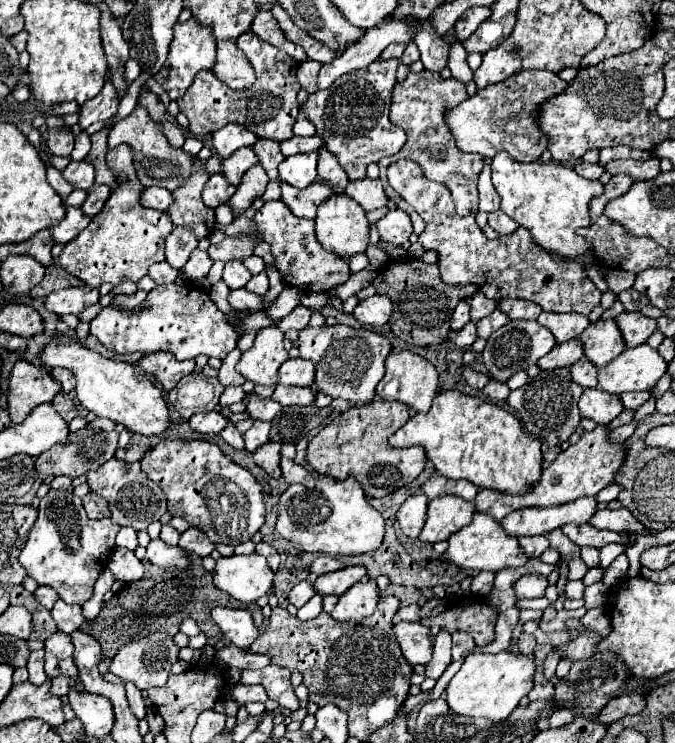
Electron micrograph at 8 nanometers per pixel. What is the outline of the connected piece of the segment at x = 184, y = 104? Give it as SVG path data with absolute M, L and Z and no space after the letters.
M245 32L239 36L239 48L245 52L249 58L251 66L255 68L257 80L249 90L231 90L223 82L217 80L211 70L201 70L189 90L183 94L181 100L177 100L179 110L189 118L189 132L197 136L213 134L215 130L223 128L229 122L237 122L257 134L259 138L267 140L287 140L293 136L293 124L299 114L299 102L297 102L297 92L299 92L299 80L295 76L297 62L285 62L279 60L279 48L273 48L271 44L265 44L259 36Z

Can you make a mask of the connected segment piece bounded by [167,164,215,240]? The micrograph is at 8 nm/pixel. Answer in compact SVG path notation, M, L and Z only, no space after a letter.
M195 164L193 176L173 192L175 202L167 210L175 226L191 228L199 240L209 238L215 230L215 212L211 208L205 208L201 200L201 192L207 180L209 176L203 164Z

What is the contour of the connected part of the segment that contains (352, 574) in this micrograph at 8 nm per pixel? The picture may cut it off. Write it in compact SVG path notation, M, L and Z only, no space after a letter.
M347 566L347 568L341 568L341 570L333 572L333 574L323 574L323 576L315 578L313 588L321 596L325 596L325 594L341 596L345 590L349 590L363 576L365 576L365 568L363 566Z

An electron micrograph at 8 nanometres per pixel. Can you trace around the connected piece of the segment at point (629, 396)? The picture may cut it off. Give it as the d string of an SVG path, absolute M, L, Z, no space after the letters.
M625 392L625 394L621 394L621 402L627 410L635 410L647 400L649 400L649 392Z

